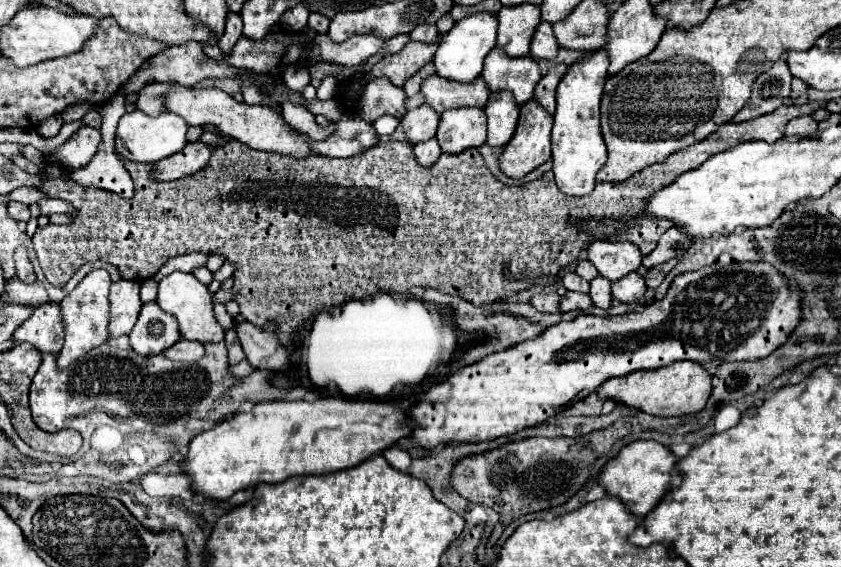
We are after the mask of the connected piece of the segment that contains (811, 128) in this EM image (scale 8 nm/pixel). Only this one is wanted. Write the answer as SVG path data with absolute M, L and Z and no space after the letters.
M799 116L793 118L787 126L785 126L785 136L793 136L793 134L801 134L801 136L811 136L817 130L817 122L811 116Z

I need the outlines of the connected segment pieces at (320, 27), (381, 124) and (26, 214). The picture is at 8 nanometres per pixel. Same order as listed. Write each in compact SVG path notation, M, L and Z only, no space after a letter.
M313 12L313 14L309 14L309 28L313 28L319 34L325 34L327 28L329 28L329 18Z
M381 116L381 118L377 118L377 120L373 122L373 126L375 126L375 130L377 130L379 136L389 136L389 134L393 134L395 128L399 126L399 120L393 118L393 116Z
M9 202L7 208L9 208L9 214L11 214L15 220L25 220L25 222L27 222L27 220L31 218L29 206L25 206L25 204L21 204L21 202Z

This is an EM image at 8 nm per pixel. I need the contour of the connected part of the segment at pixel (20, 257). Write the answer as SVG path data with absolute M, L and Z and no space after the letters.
M22 245L15 250L15 268L17 268L17 276L21 280L25 280L25 282L33 282L35 280L35 272L33 272L31 260L29 260L26 248Z

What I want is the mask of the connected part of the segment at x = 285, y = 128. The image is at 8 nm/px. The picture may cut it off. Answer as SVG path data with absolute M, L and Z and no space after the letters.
M173 86L167 96L165 96L165 108L177 116L181 116L189 126L201 126L209 124L215 126L221 134L231 136L243 144L247 144L253 150L263 150L263 152L275 152L283 156L293 156L293 158L309 158L315 152L309 148L309 136L291 128L281 114L277 114L269 106L251 106L247 102L235 102L229 94L217 88L185 88L185 86Z

